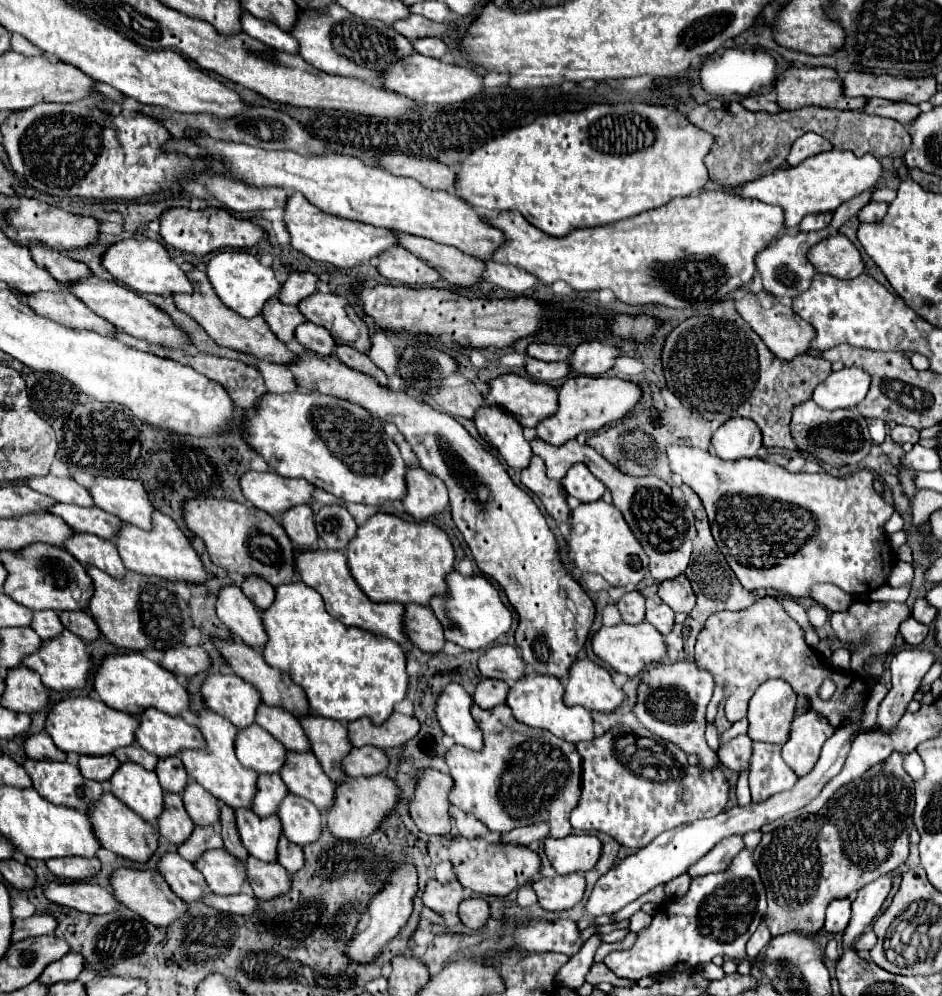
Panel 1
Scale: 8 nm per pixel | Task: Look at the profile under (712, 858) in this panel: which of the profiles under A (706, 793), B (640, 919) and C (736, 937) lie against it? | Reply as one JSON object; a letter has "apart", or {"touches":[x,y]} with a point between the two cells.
{"A":"apart","B":"apart","C":{"touches":[722,870]}}

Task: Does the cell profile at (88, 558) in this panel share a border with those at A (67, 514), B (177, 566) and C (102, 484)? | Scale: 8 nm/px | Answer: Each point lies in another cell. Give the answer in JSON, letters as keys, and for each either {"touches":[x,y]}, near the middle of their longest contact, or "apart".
{"A":{"touches":[93,534]},"B":{"touches":[119,554]},"C":"apart"}

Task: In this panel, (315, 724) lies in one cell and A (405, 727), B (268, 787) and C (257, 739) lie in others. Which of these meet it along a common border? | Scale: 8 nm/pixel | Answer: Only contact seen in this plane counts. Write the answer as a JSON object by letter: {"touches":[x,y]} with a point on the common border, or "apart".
{"A":{"touches":[347,736]},"B":"apart","C":"apart"}

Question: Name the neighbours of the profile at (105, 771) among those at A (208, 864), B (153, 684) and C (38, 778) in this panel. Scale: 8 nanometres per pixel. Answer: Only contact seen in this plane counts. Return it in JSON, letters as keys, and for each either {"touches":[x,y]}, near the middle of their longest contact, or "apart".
{"A":"apart","B":"apart","C":{"touches":[84,776]}}

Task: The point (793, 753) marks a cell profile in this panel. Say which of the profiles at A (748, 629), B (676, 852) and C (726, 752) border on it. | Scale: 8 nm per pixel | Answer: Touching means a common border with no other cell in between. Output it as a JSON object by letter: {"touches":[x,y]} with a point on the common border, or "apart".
{"A":{"touches":[824,716]},"B":{"touches":[819,753]},"C":"apart"}

